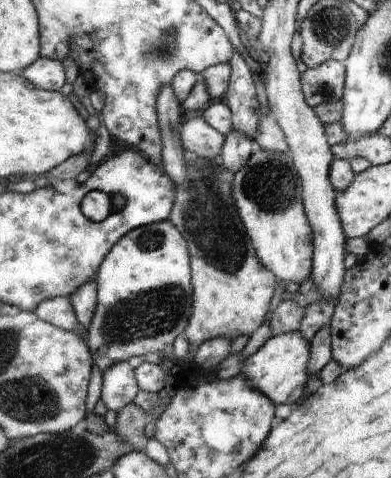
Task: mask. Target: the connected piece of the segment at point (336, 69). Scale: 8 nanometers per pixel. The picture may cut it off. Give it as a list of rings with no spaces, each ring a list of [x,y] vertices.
[[[336,60],[308,68],[303,76],[305,100],[309,107],[322,103],[339,102],[344,96],[347,66]]]

